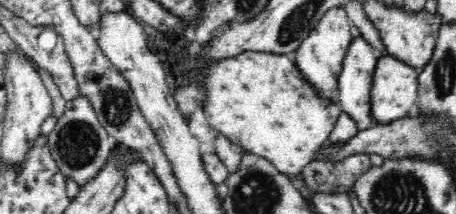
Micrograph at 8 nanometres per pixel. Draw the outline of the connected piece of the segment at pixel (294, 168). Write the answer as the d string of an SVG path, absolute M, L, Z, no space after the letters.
M247 52L238 58L221 62L206 73L208 99L204 103L204 115L208 123L228 136L237 149L248 150L268 158L280 172L296 176L320 155L330 137L342 108L338 102L324 98L318 88L310 84L298 68L293 56L263 52Z

